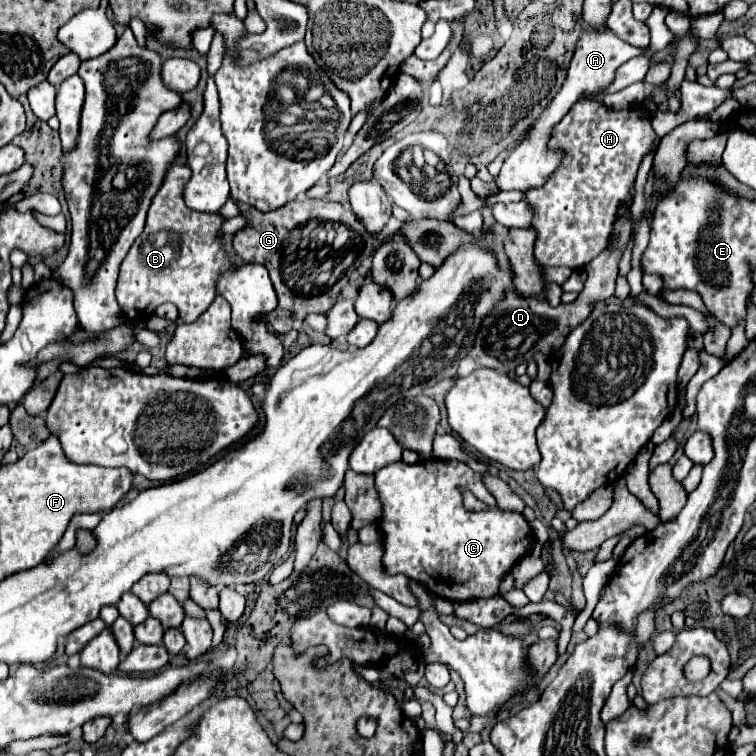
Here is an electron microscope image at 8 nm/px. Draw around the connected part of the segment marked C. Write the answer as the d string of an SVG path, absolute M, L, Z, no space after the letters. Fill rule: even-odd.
M423 459L413 465L405 461L395 461L379 471L375 471L375 489L381 501L381 517L377 527L383 533L383 567L389 575L405 575L417 581L435 597L463 603L473 599L489 599L499 593L499 583L503 577L531 551L535 535L531 525L521 513L501 511L495 497L485 489L481 475L475 473L463 461L449 459ZM463 489L471 491L479 501L487 505L485 511L467 511L463 505Z

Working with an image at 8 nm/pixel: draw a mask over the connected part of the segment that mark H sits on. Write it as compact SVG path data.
M581 99L575 103L575 107L571 107L571 111L567 111L567 115L553 127L553 133L547 141L551 151L563 153L555 175L551 175L543 187L533 187L525 193L525 199L533 209L531 227L537 231L535 259L543 267L569 267L573 271L585 269L585 265L595 255L599 255L603 247L607 247L615 215L619 207L631 199L631 187L635 183L637 169L649 151L657 151L659 141L661 139L655 135L651 119L645 115L641 105L631 105L627 109L615 111L599 99Z

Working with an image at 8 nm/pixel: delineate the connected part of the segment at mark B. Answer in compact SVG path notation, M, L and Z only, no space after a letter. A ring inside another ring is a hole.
M173 165L167 171L165 181L149 207L145 231L121 263L115 295L131 321L145 321L159 305L171 301L179 309L179 319L193 323L215 299L215 287L225 267L235 269L235 263L223 249L219 237L225 219L219 213L199 213L185 205L183 187L189 177L191 169L187 165Z

